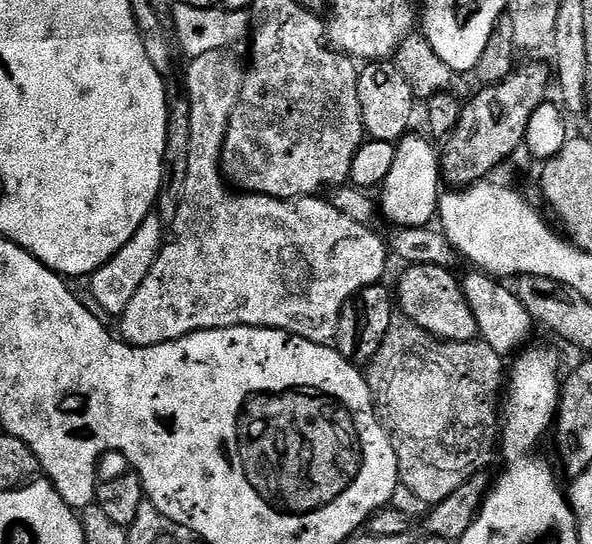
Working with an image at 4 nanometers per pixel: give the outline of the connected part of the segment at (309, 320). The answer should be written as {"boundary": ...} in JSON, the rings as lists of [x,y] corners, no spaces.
{"boundary":[[[230,50],[204,53],[187,63],[189,169],[185,169],[185,189],[175,219],[169,225],[169,238],[141,287],[127,299],[125,313],[118,320],[118,334],[133,347],[157,345],[195,331],[222,327],[272,327],[314,343],[330,344],[343,306],[358,291],[376,286],[387,271],[389,247],[384,236],[382,239],[377,232],[370,231],[368,224],[345,217],[326,198],[274,199],[268,195],[236,193],[229,186],[221,166],[223,142],[245,74],[231,54]]]}

